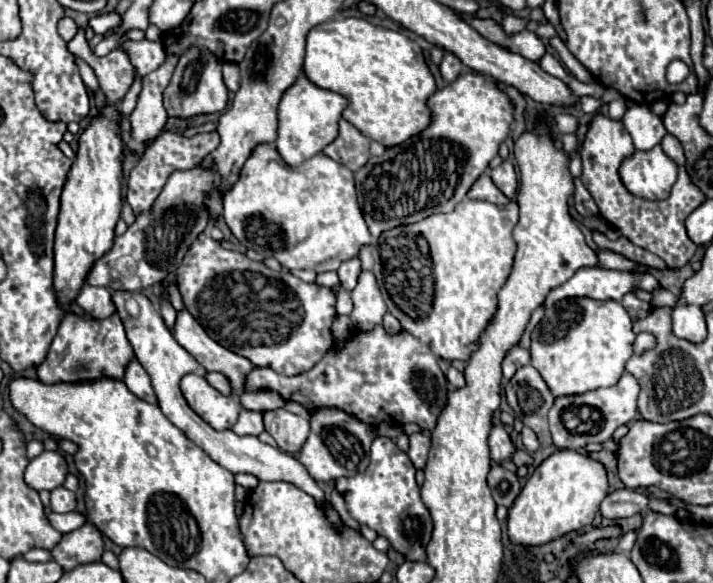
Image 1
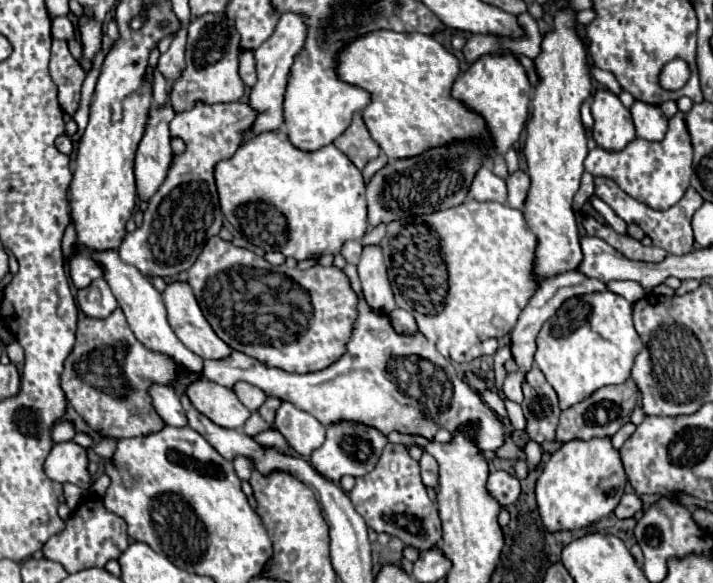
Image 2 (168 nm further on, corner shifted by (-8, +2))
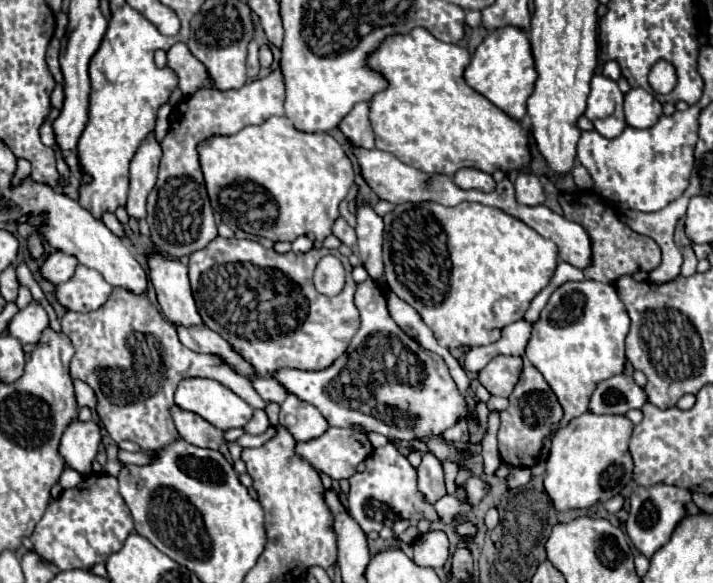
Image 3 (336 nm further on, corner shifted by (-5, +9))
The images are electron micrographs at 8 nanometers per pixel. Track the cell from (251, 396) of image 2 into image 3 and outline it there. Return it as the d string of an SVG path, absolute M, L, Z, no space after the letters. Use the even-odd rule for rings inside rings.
M255 378L255 380L251 380L251 384L253 384L255 392L265 402L279 402L281 404L287 396L287 390L279 382L275 382L273 378Z

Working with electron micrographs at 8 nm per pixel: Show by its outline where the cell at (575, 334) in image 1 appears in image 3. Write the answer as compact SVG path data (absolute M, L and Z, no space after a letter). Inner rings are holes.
M595 280L565 282L563 286L559 286L551 294L539 320L533 324L533 334L527 344L527 352L525 352L525 356L531 360L531 364L543 374L543 378L547 380L547 384L551 386L551 390L555 392L561 408L563 408L563 420L559 420L559 424L555 424L555 432L551 432L551 436L547 436L547 440L543 440L543 452L539 458L541 462L547 460L551 440L557 434L557 430L565 428L573 418L581 416L587 410L589 396L595 390L597 382L623 372L623 368L625 368L625 338L627 338L629 326L631 326L631 318L625 310L625 304L621 302L615 286L611 286L611 284L603 284L603 282L595 282Z

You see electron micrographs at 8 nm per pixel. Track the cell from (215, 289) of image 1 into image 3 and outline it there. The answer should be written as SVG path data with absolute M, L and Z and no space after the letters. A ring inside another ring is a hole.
M217 236L207 248L197 250L189 256L189 280L193 288L193 296L197 302L197 310L205 322L207 328L221 334L245 360L249 360L259 376L269 376L277 368L299 368L299 370L323 370L333 364L335 358L339 358L355 332L359 330L359 310L353 302L357 284L351 278L351 264L339 250L327 250L327 248L313 248L305 254L275 254L273 250L263 248L259 242L251 240L225 240ZM333 254L337 256L345 270L347 270L347 282L339 296L329 298L315 290L311 282L311 274L315 270L315 264L325 256Z

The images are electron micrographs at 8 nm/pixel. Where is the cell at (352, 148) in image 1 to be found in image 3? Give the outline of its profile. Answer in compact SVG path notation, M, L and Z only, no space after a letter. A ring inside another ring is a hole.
M359 102L339 124L339 130L353 148L375 148L375 134L369 122L369 104Z

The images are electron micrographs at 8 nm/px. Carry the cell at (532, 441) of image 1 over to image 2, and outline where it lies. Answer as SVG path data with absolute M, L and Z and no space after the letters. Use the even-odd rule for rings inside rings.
M504 399L504 405L506 405L508 417L510 417L510 423L514 425L514 429L522 429L522 427L526 427L526 421L524 421L524 415L522 415L520 405L514 403L514 401L510 401L510 399Z

